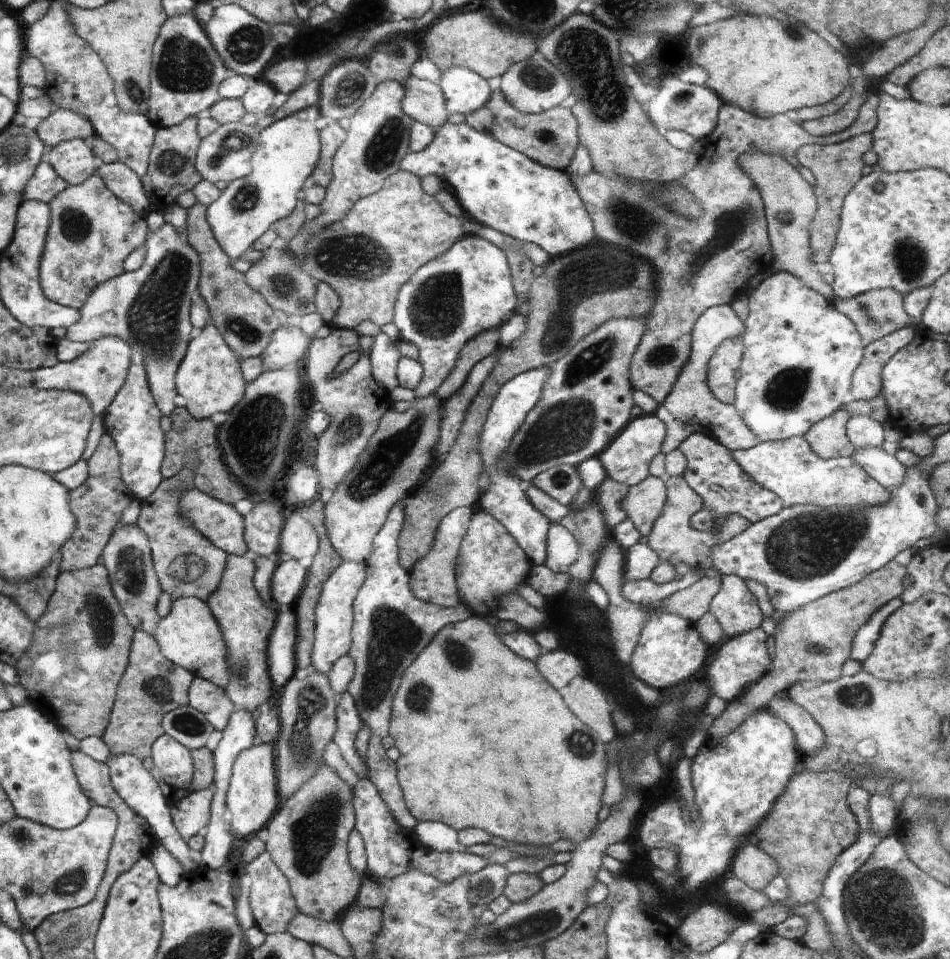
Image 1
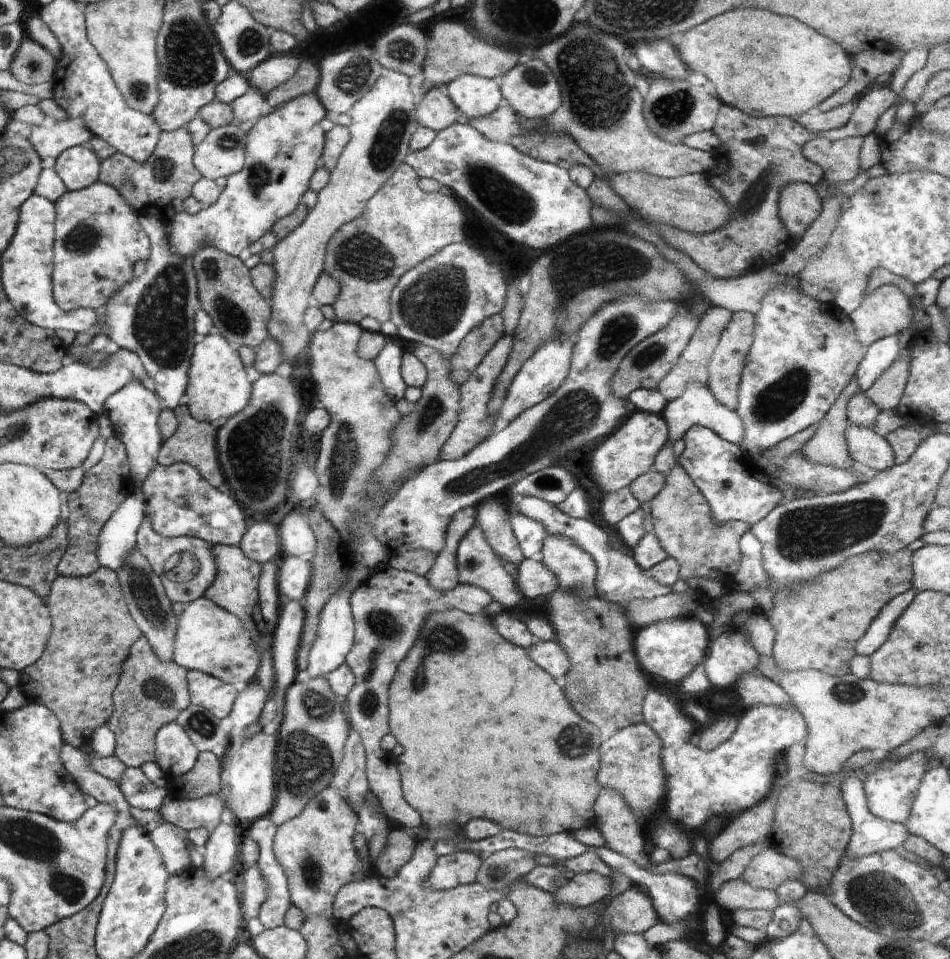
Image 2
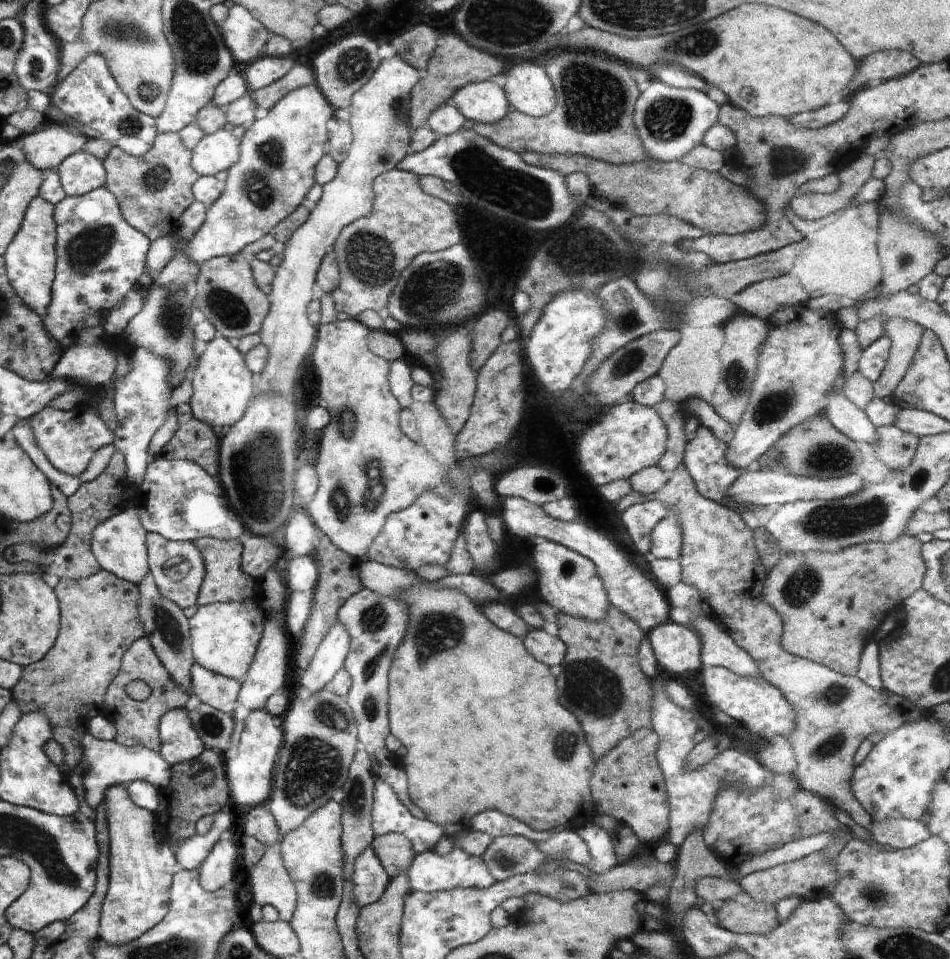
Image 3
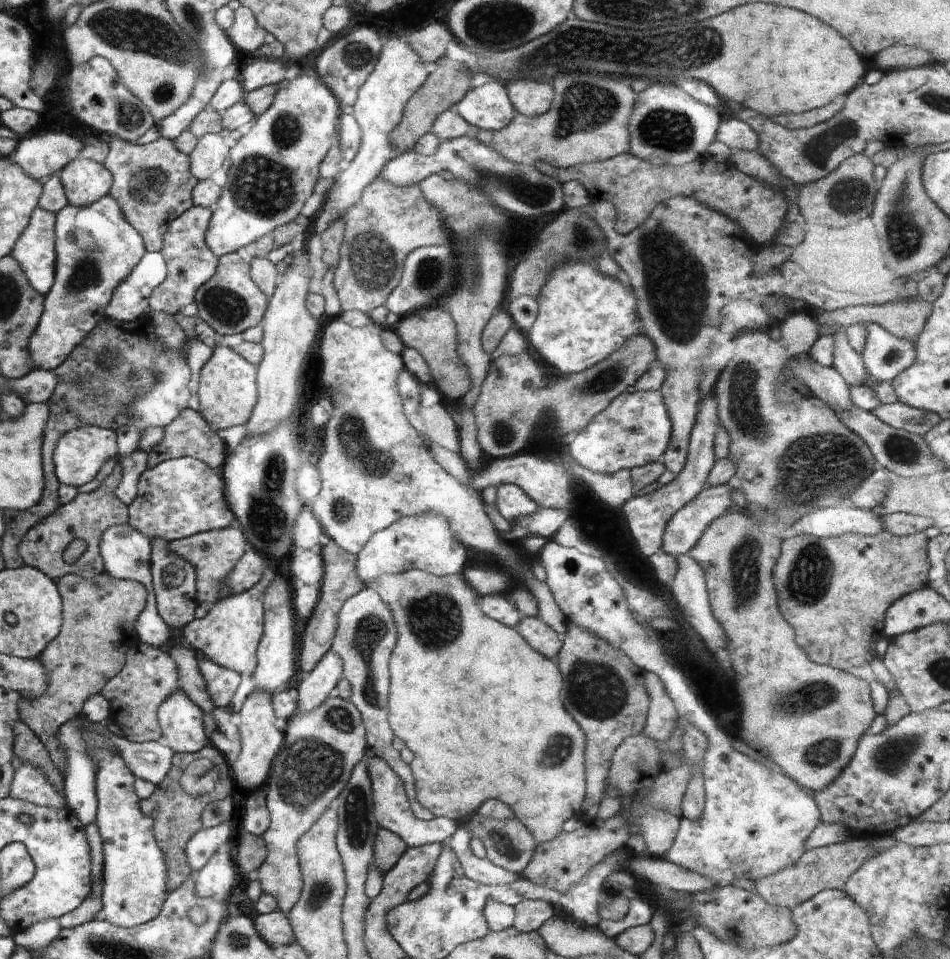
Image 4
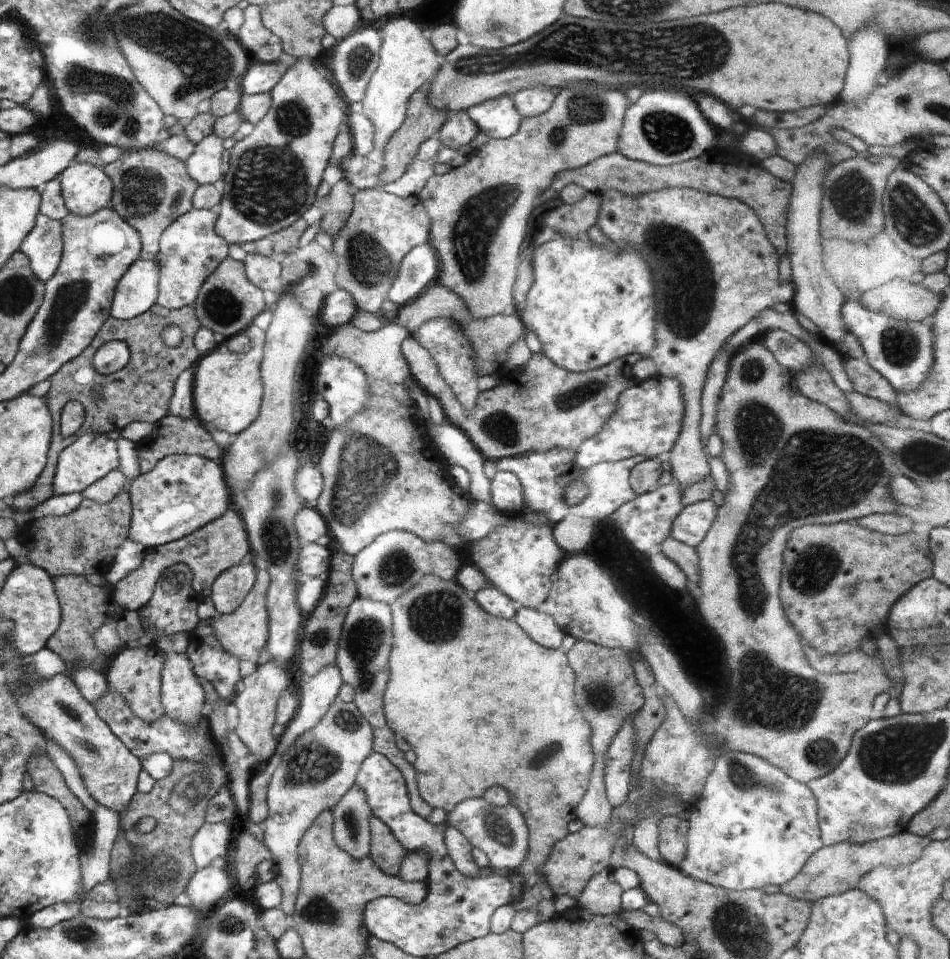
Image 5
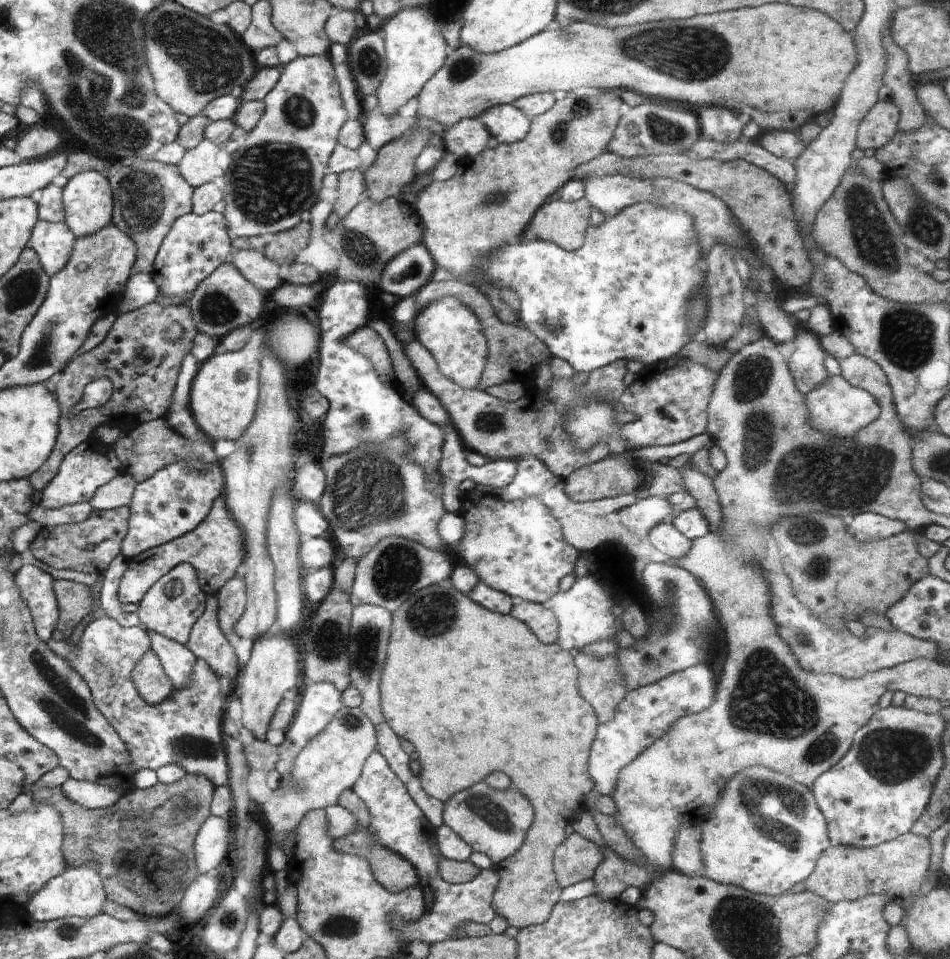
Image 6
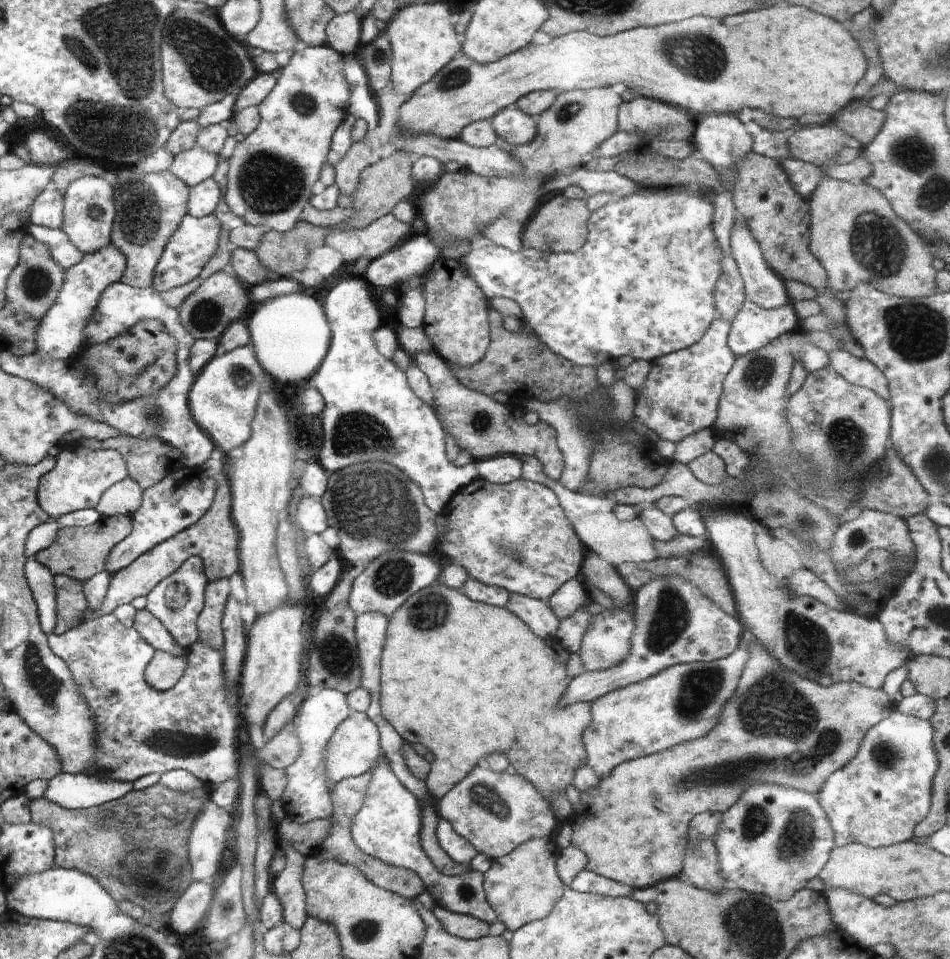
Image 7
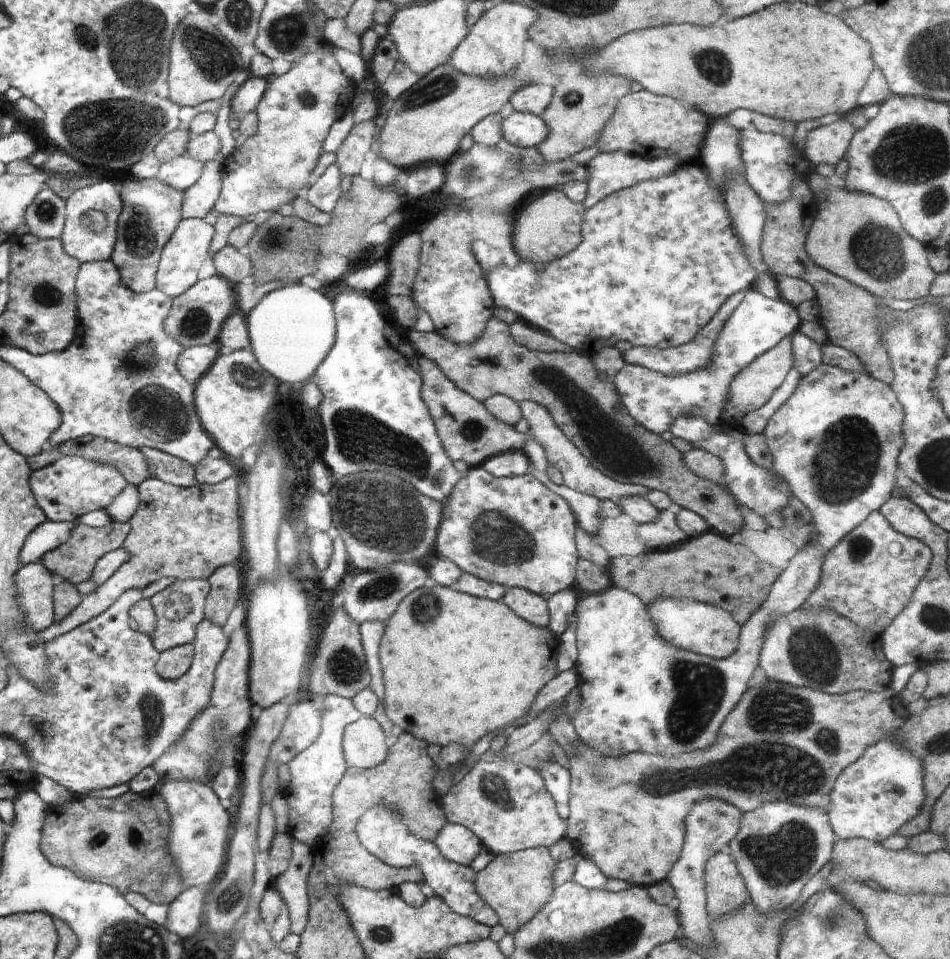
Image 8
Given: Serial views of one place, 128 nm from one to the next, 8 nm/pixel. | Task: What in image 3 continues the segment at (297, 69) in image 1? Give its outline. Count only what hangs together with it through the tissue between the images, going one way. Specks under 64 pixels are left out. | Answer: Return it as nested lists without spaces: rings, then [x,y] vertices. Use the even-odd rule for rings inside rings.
[[[272,55],[257,58],[246,69],[246,82],[249,86],[249,92],[260,90],[280,80],[286,75],[295,62],[287,57],[275,57]]]

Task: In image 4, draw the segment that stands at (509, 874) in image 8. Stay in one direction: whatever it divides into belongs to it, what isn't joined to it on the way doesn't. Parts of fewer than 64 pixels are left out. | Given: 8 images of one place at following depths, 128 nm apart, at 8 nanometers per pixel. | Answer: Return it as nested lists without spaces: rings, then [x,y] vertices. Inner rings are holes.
[[[412,569],[404,574],[396,574],[396,576],[390,576],[390,574],[384,574],[378,582],[376,582],[376,586],[373,588],[378,596],[386,603],[388,610],[393,614],[396,626],[397,626],[397,642],[394,646],[394,650],[392,650],[392,654],[389,658],[389,673],[390,673],[390,684],[389,684],[389,694],[388,694],[388,722],[391,726],[392,732],[398,736],[398,738],[402,738],[404,740],[404,744],[414,752],[414,760],[412,760],[412,770],[418,770],[418,774],[416,774],[416,800],[425,808],[430,810],[430,812],[435,817],[446,816],[454,820],[458,825],[466,824],[468,822],[468,814],[472,814],[472,812],[476,812],[478,810],[478,806],[482,804],[482,802],[486,802],[486,800],[490,800],[490,798],[496,798],[496,800],[502,800],[504,804],[508,804],[510,806],[510,810],[516,814],[516,818],[524,824],[524,826],[532,833],[534,837],[534,842],[536,844],[540,844],[543,842],[548,842],[553,838],[556,838],[560,833],[562,833],[562,825],[566,820],[570,818],[580,818],[582,811],[582,804],[585,800],[586,791],[585,791],[585,782],[584,782],[584,746],[586,746],[586,740],[584,740],[584,734],[582,734],[582,730],[580,730],[580,726],[572,720],[572,716],[564,710],[564,706],[562,706],[562,702],[560,702],[560,698],[558,698],[558,692],[560,692],[560,688],[562,688],[562,676],[560,676],[560,670],[548,660],[548,658],[544,658],[542,654],[538,654],[536,650],[532,650],[528,644],[526,644],[526,640],[514,630],[514,628],[508,628],[508,626],[504,626],[504,624],[500,624],[500,622],[496,622],[496,620],[492,620],[492,618],[488,618],[488,616],[484,616],[482,614],[482,610],[478,608],[478,595],[475,590],[470,588],[470,585],[464,580],[462,573],[453,574],[452,576],[443,576],[438,577],[436,575],[428,574],[422,570]]]

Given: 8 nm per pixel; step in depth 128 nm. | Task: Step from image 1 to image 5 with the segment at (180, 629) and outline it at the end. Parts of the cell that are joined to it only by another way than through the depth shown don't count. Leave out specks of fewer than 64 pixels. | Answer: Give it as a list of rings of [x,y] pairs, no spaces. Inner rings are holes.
[[[253,553],[253,561],[256,568],[256,582],[250,589],[250,592],[244,598],[244,602],[231,612],[215,618],[210,622],[218,642],[222,644],[224,650],[228,650],[230,654],[234,654],[240,660],[248,660],[252,664],[256,664],[260,660],[262,647],[266,644],[269,635],[268,610],[266,610],[267,588],[270,582],[269,572],[265,561]]]

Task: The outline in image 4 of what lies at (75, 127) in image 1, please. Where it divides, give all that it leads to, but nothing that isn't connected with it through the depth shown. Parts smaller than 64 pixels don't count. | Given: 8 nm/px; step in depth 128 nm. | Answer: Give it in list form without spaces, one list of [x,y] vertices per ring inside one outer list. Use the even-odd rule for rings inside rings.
[[[62,130],[34,133],[24,139],[19,138],[18,146],[10,158],[17,162],[30,178],[44,183],[80,156],[84,145],[81,140]]]

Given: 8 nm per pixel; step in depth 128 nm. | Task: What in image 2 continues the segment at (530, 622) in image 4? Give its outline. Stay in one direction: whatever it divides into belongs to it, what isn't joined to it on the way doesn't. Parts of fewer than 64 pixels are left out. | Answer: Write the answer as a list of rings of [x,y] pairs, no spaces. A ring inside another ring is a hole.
[[[558,641],[536,642],[536,646],[530,650],[530,658],[542,670],[546,670],[552,678],[566,676],[566,672],[570,670],[568,655]]]

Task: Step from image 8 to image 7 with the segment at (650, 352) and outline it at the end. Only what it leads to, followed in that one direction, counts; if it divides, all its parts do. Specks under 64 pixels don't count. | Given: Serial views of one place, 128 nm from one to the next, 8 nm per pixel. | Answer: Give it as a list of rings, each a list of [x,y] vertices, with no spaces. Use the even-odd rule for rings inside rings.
[[[717,316],[696,344],[671,352],[649,363],[646,394],[635,402],[635,421],[641,422],[653,438],[680,442],[690,434],[711,428],[718,416],[722,382],[735,358],[727,345],[731,321]]]

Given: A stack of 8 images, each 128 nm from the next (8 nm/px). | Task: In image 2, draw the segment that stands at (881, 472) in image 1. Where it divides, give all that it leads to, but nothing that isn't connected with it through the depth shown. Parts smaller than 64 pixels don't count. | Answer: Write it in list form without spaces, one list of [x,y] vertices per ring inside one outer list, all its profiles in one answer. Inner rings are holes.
[[[847,422],[844,436],[852,460],[869,466],[877,472],[894,466],[894,451],[888,441],[872,428]]]

